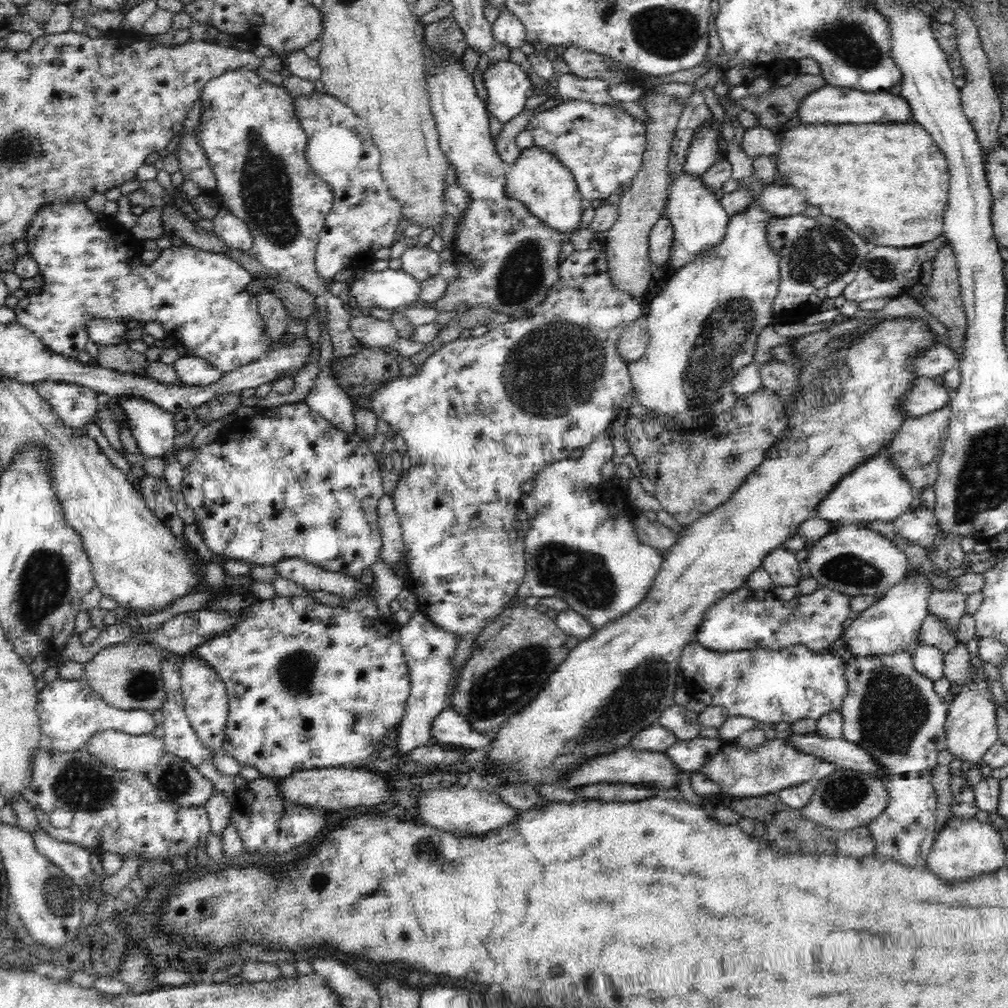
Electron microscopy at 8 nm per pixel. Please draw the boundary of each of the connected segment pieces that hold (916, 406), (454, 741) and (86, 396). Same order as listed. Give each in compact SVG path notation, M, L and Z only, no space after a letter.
M918 377L912 392L905 397L904 413L910 417L920 417L940 410L951 402L951 392L940 379Z
M447 706L433 722L432 738L438 744L460 750L490 750L496 731L477 731L465 715Z
M44 381L34 382L33 387L69 429L84 428L93 422L93 416L98 412L98 394L85 386Z

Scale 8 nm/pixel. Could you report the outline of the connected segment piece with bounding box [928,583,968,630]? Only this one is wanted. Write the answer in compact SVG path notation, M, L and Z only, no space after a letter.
M930 583L929 610L928 613L948 621L950 630L957 626L958 621L966 613L967 594L939 591Z

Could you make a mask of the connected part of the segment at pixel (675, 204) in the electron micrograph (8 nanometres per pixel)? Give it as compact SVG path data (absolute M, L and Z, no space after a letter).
M682 170L668 186L669 194L664 210L673 223L674 238L670 252L670 266L681 269L701 256L702 252L714 249L724 240L729 216L714 192L708 190L701 177L688 177Z

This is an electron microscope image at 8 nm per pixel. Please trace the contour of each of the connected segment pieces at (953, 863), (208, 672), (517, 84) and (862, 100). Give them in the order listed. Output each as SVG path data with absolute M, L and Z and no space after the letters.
M950 817L935 836L927 856L926 868L948 882L965 881L979 874L991 873L1005 866L1006 846L1002 843L998 827L979 822L975 817Z
M184 655L181 674L181 693L185 702L187 719L194 729L196 736L206 748L211 751L223 748L223 739L229 717L229 699L224 681L218 671L209 663L193 655Z
M497 60L483 74L488 93L486 108L498 122L506 124L524 110L526 93L532 87L522 68L509 60Z
M824 86L812 94L806 96L798 108L796 117L803 123L830 123L830 124L882 124L891 122L901 125L904 122L914 121L910 103L902 95L891 94L891 92L856 90L853 87Z

